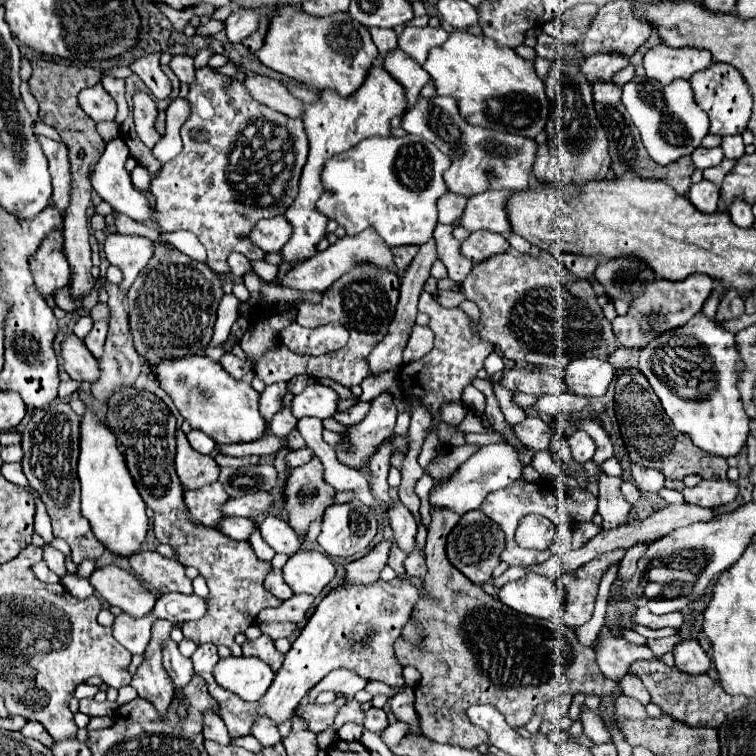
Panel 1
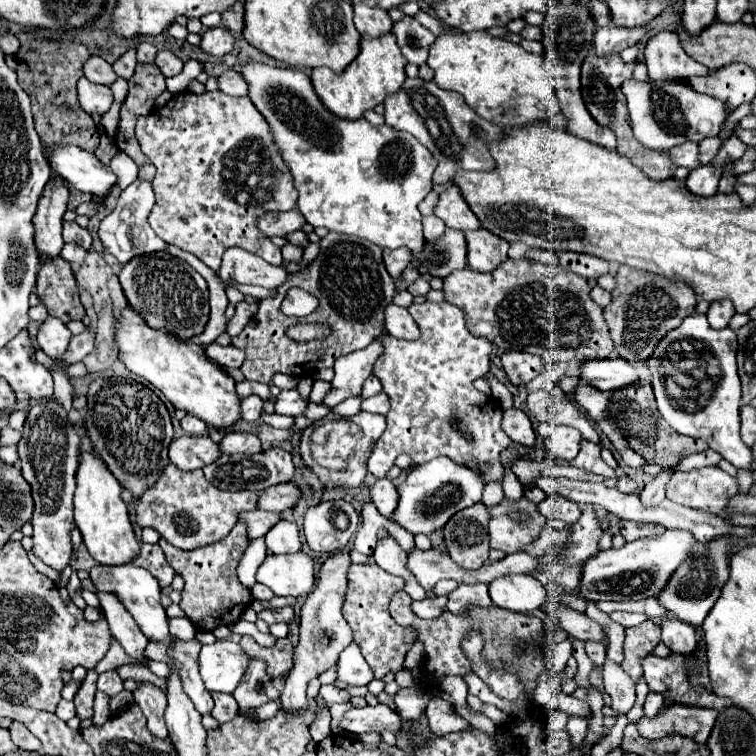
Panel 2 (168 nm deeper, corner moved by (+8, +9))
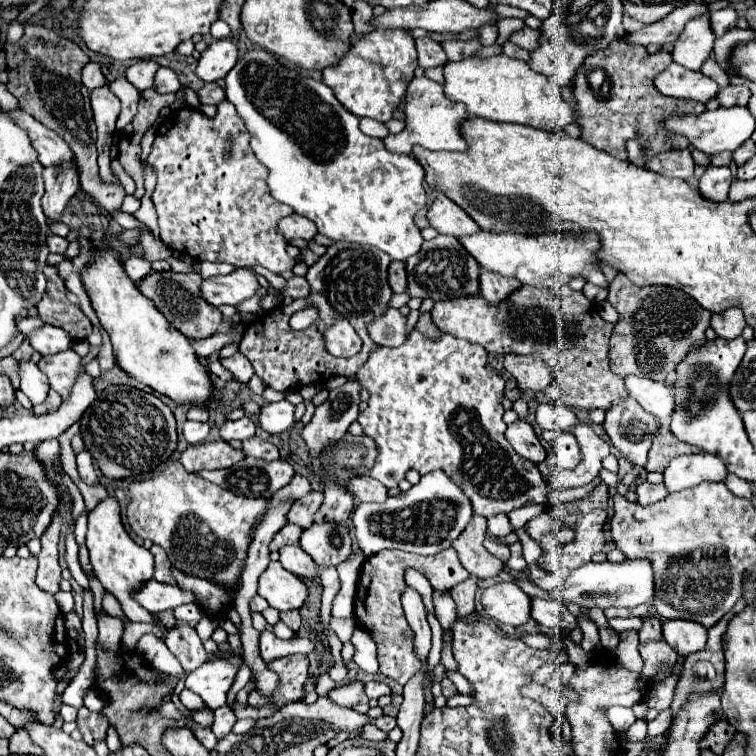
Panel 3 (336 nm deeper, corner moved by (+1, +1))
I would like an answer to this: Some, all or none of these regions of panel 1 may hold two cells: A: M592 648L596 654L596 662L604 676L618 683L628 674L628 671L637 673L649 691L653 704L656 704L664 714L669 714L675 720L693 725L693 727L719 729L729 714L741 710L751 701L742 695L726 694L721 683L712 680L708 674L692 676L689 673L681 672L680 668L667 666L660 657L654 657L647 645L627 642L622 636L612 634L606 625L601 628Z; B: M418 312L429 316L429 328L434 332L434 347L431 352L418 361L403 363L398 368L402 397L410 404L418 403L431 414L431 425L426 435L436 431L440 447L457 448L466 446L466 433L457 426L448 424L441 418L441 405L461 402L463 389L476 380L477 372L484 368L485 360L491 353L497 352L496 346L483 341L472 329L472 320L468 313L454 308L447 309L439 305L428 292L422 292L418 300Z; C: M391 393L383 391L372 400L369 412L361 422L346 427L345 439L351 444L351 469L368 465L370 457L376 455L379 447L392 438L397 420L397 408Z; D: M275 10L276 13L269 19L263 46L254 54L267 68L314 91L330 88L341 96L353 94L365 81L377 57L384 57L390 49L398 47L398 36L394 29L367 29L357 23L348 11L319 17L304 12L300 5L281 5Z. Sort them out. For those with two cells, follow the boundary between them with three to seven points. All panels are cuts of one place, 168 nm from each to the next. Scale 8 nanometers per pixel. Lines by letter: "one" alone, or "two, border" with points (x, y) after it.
A: two, border (654, 657), (651, 659), (637, 659), (629, 667), (630, 670)
B: one
C: one
D: two, border (368, 29), (368, 34), (380, 56)

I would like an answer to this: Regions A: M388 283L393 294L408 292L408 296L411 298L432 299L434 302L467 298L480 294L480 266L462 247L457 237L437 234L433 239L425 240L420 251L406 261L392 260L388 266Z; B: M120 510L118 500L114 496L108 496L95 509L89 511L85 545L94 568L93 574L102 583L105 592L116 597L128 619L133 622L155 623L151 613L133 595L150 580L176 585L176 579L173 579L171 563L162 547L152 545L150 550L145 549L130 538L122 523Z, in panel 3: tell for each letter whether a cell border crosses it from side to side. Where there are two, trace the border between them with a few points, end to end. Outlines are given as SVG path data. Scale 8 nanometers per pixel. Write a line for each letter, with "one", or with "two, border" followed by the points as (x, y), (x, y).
A: two, border (405, 261), (406, 276), (407, 291)
B: two, border (149, 550), (154, 559), (154, 579)

